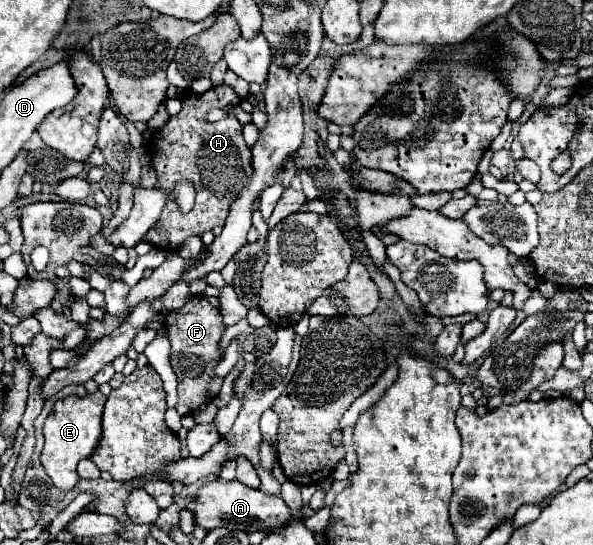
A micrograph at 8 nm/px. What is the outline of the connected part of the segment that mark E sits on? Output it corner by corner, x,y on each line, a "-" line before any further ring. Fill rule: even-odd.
101,391
87,393
85,397
69,395
65,399
59,399
47,417
43,425
43,435
45,435
45,447
41,451
41,463
45,467
45,473
53,479
53,483
69,491
77,485
79,475
77,475
77,463
85,457
91,457
99,443
101,435
101,415
103,415
103,405
105,405
105,395

